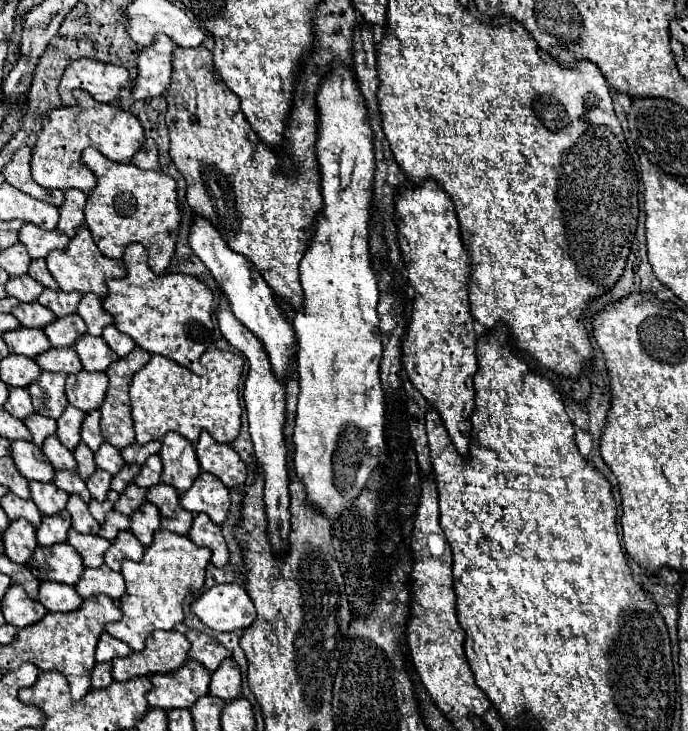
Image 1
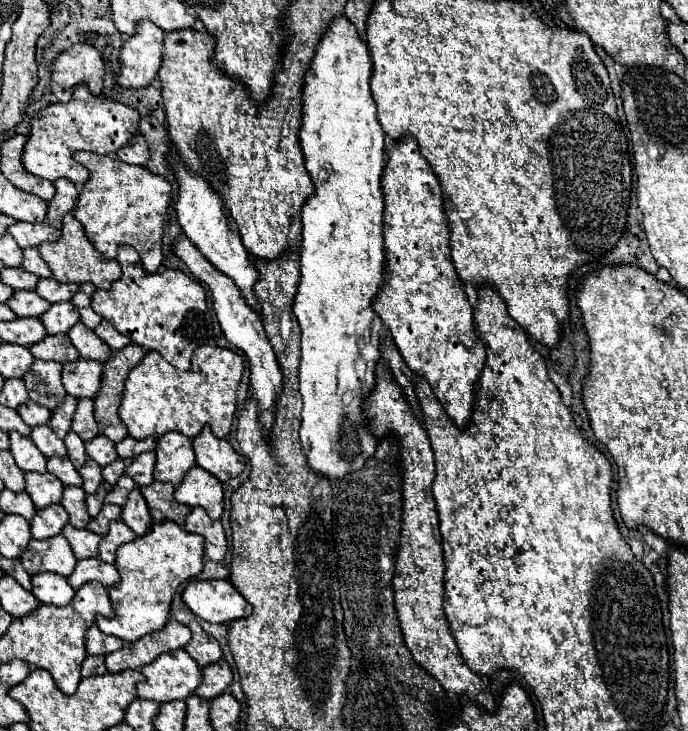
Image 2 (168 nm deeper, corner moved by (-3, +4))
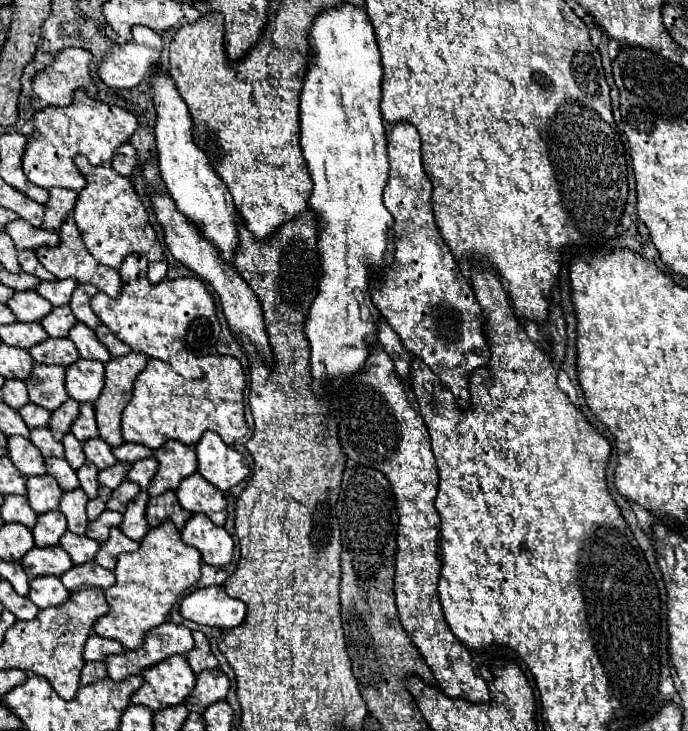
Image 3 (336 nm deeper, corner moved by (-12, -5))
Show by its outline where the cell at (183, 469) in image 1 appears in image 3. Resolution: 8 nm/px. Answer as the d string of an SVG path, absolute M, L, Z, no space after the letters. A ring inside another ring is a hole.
M168 440L164 446L154 450L154 456L158 460L158 470L152 478L152 484L148 486L150 496L160 496L166 490L176 490L180 480L194 474L198 468L194 450L176 440Z

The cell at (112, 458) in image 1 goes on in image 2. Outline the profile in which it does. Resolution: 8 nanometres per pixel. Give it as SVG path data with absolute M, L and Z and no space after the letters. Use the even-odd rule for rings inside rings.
M97 435L95 439L91 439L89 445L87 445L87 451L89 451L89 457L91 457L95 463L99 463L101 467L111 465L111 463L117 459L115 443L109 441L109 439L103 437L103 435Z

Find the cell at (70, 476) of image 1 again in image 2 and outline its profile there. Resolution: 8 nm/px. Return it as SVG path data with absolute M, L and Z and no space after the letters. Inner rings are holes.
M51 457L47 461L47 469L51 475L55 475L65 487L67 485L83 485L83 479L79 479L77 469L73 467L73 463L69 459L61 459L61 457Z

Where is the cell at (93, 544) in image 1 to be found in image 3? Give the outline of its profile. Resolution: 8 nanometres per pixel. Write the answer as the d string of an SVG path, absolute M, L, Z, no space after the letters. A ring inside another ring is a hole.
M66 532L60 538L60 546L68 552L68 556L72 558L74 564L86 564L92 562L100 544L88 536L76 536L72 532Z

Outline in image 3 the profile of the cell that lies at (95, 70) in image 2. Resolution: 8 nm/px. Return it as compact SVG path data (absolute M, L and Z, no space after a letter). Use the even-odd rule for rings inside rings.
M64 48L56 54L56 58L52 60L52 64L48 64L48 68L44 68L42 72L38 72L34 78L32 78L32 88L34 88L34 94L44 102L44 104L52 104L52 106L66 106L72 102L72 96L78 88L84 88L92 98L96 96L96 88L92 84L92 78L90 78L90 70L88 70L88 64L90 64L90 58L92 54L84 48Z

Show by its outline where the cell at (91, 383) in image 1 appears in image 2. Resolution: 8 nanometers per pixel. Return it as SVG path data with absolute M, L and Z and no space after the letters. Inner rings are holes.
M77 359L63 365L65 391L77 399L93 399L99 393L103 363Z

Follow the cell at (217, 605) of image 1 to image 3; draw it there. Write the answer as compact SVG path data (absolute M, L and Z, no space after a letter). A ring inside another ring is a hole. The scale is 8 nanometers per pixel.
M208 586L190 592L180 604L180 614L196 624L228 630L244 622L246 606L230 598L222 586Z

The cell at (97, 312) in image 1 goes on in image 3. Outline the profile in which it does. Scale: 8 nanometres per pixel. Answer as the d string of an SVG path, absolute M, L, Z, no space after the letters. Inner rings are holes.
M78 284L78 288L72 294L72 300L70 300L70 308L72 308L76 320L84 322L92 330L100 324L100 320L94 316L92 308L90 308L90 298L96 292L98 292L98 288L94 288L92 284Z

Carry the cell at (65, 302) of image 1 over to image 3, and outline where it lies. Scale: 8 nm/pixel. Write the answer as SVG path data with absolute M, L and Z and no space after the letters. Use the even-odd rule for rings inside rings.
M54 280L54 282L42 282L36 286L36 292L44 296L52 306L64 306L68 304L72 292L76 290L76 280Z

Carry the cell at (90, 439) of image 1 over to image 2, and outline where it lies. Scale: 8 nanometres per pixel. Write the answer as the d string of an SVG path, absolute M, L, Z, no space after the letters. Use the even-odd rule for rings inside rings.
M81 399L81 401L79 401L71 429L73 429L83 441L91 441L93 437L99 435L97 421L95 421L95 417L93 417L93 401L91 401L91 399Z

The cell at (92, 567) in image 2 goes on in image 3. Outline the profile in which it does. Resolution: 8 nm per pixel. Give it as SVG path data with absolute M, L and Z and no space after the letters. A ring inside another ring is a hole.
M88 562L88 564L72 566L68 572L64 572L64 576L60 576L60 580L68 590L76 590L82 584L90 584L90 586L98 586L98 588L110 588L110 586L114 586L116 576L112 570L100 568L96 562Z

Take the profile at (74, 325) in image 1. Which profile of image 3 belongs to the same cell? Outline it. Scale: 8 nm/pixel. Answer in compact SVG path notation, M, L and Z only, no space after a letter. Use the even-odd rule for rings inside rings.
M58 306L52 308L52 312L46 314L40 324L44 326L50 338L66 338L70 328L76 324L76 318L72 316L72 310L68 306Z

